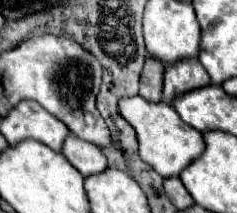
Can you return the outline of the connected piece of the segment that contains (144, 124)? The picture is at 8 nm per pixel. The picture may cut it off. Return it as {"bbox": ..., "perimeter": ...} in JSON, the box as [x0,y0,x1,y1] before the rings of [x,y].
{"bbox":[120,96,204,178],"perimeter":[[[140,96],[124,98],[120,100],[120,114],[134,126],[140,142],[140,158],[150,164],[160,176],[172,178],[180,176],[180,172],[192,164],[198,156],[202,156],[204,150],[204,136],[182,122],[182,118],[176,114],[176,110],[164,102],[146,102]]]}

